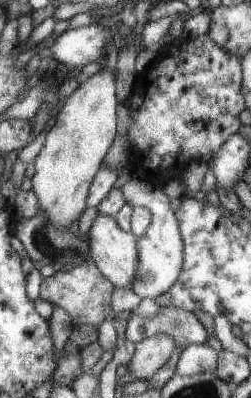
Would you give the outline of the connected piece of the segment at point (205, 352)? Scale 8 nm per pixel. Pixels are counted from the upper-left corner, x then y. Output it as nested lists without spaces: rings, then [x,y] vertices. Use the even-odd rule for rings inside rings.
[[[188,344],[181,348],[181,353],[177,357],[174,373],[189,376],[195,373],[214,371],[217,360],[217,351],[209,345]]]

